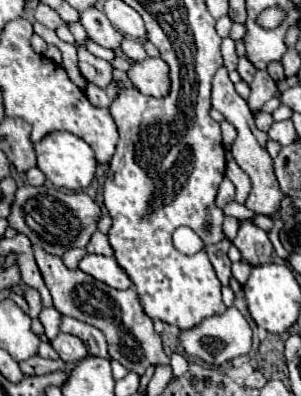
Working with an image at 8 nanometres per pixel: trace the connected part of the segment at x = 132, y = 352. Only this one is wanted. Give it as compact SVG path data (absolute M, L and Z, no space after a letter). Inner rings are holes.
M33 247L35 261L41 269L43 281L47 289L51 291L53 305L61 315L69 315L73 319L85 321L89 325L95 325L101 329L107 337L109 345L109 355L117 359L121 365L125 365L129 371L137 371L139 375L145 373L149 365L169 365L169 357L163 353L161 347L161 337L153 329L151 317L141 309L141 299L137 297L135 289L119 291L113 289L91 275L83 273L81 269L67 269L61 261L61 257L53 257L45 253L43 249Z

